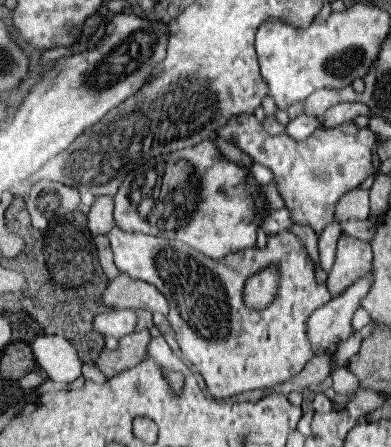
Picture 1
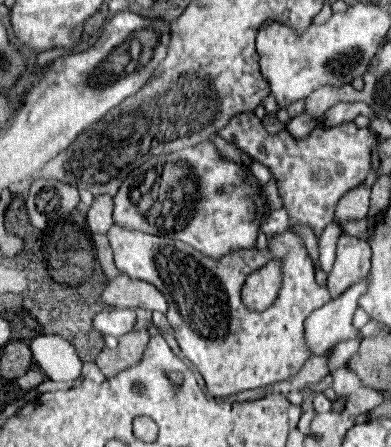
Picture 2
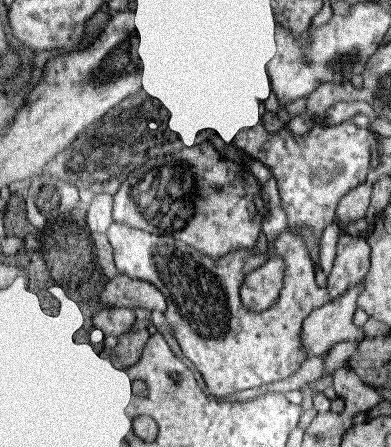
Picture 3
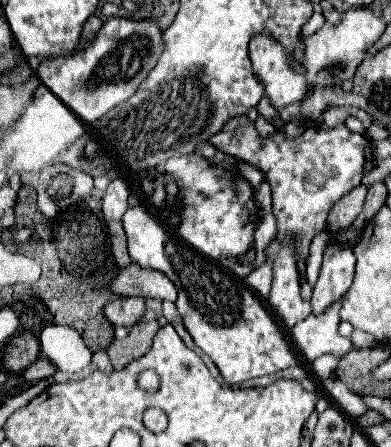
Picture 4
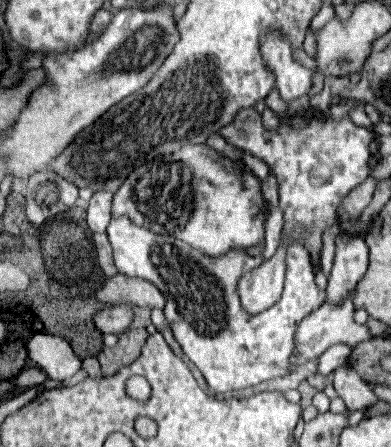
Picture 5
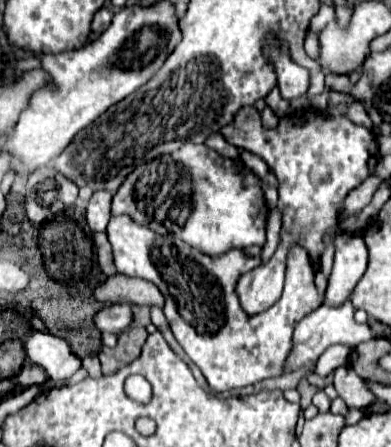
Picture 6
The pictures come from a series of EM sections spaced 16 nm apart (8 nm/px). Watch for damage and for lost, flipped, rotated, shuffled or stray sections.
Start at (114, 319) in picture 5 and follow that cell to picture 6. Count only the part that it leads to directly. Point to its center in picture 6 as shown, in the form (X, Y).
(116, 319)

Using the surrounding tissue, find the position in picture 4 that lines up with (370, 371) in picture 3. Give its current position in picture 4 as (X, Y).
(358, 381)

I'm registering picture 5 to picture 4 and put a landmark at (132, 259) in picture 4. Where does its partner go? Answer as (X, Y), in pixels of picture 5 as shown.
(119, 269)

